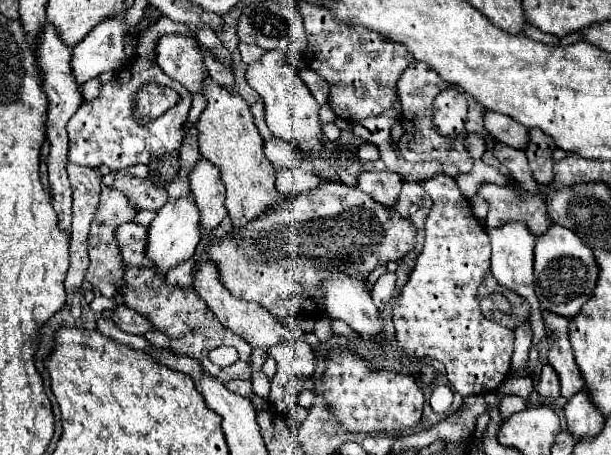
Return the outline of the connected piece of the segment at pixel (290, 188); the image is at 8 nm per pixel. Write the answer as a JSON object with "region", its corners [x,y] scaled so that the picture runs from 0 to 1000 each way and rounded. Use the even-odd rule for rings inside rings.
{"region":[[[462,371],[452,380],[452,420],[462,433],[484,433],[491,424],[524,411],[524,389],[501,380],[498,371]]]}

